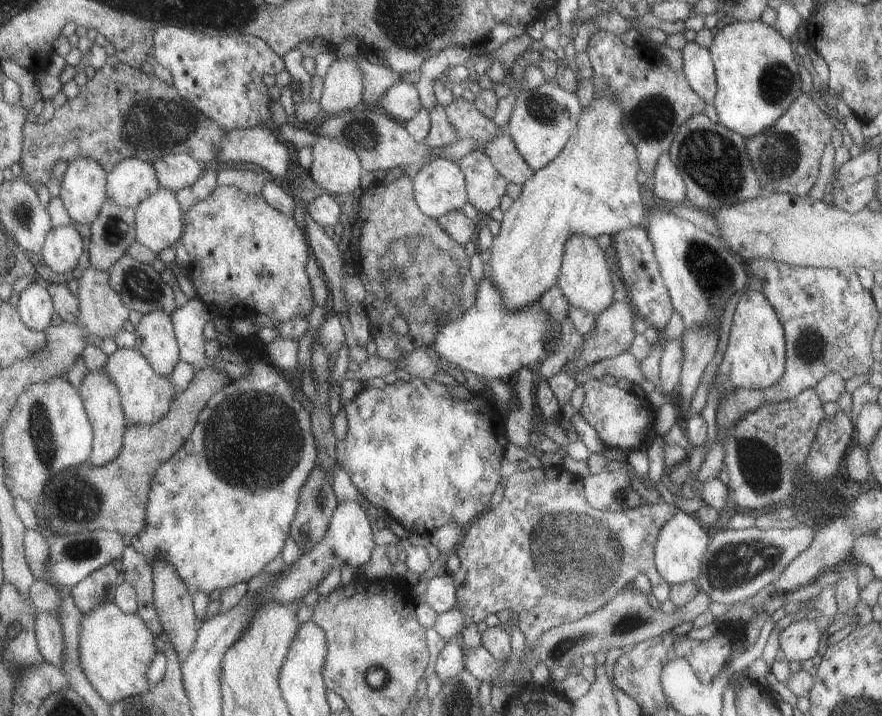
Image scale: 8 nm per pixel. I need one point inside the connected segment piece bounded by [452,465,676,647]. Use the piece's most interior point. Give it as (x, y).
(542, 552)

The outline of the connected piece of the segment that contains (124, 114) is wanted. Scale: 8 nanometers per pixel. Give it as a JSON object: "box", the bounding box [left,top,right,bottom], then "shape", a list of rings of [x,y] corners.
{"box":[20,54,227,189],"shape":[[[114,54],[108,57],[107,63],[91,80],[80,88],[79,96],[55,107],[52,118],[45,124],[39,125],[32,119],[28,120],[23,130],[24,150],[20,164],[22,178],[35,189],[47,187],[54,178],[53,168],[57,162],[73,163],[79,158],[91,158],[99,162],[108,174],[122,162],[131,158],[141,158],[149,163],[174,153],[188,153],[204,164],[216,160],[218,143],[227,132],[216,123],[208,120],[197,108],[182,98],[178,91],[154,74],[145,74],[137,67],[123,63]]]}

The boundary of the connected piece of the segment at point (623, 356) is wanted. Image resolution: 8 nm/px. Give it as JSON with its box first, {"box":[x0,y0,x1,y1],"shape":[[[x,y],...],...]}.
{"box":[573,350,645,385],"shape":[[[628,350],[617,354],[615,357],[602,359],[587,366],[583,371],[575,374],[573,378],[574,382],[579,385],[588,379],[601,379],[606,374],[616,380],[624,378],[633,385],[639,385],[645,381],[639,367],[639,361]]]}

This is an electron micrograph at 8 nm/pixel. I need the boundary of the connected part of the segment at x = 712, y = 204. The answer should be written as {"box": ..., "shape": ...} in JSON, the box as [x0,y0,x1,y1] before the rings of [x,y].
{"box":[666,114,764,216],"shape":[[[695,114],[679,126],[666,154],[683,180],[684,199],[708,216],[724,207],[756,198],[764,191],[745,153],[745,140],[711,122],[705,114]]]}

